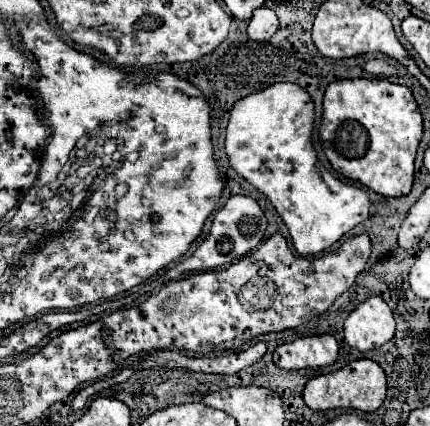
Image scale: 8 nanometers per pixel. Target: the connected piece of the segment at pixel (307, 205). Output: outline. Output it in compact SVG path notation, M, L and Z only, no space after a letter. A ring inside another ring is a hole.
M275 83L263 91L247 95L239 99L227 123L227 137L225 137L225 151L229 165L233 171L243 177L247 183L257 187L275 207L283 223L287 225L293 245L299 255L315 255L323 249L337 243L345 233L349 233L355 225L363 223L369 217L369 197L357 185L347 185L326 169L319 161L318 155L311 145L311 131L313 131L313 101L307 91L295 83Z

